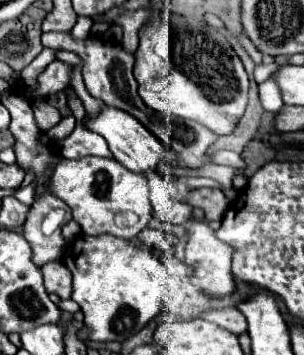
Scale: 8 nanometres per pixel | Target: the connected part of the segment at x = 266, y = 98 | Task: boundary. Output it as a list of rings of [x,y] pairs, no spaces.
[[[274,76],[270,80],[266,80],[264,84],[260,84],[260,102],[262,102],[264,110],[274,112],[274,114],[284,106],[282,94],[280,94],[280,88],[276,86]]]

